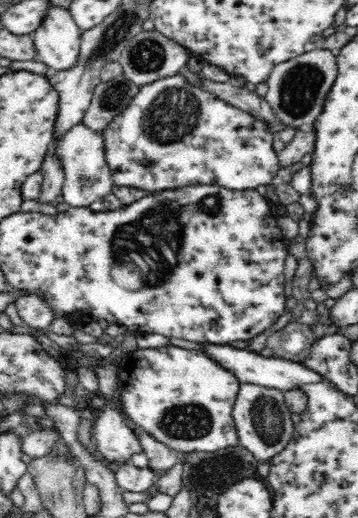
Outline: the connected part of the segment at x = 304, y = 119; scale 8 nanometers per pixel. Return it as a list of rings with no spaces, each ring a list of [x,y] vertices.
[[[326,48],[311,50],[277,65],[267,80],[268,91],[264,98],[273,108],[275,115],[288,127],[296,131],[309,130],[323,111],[327,94],[338,78],[336,54]]]

